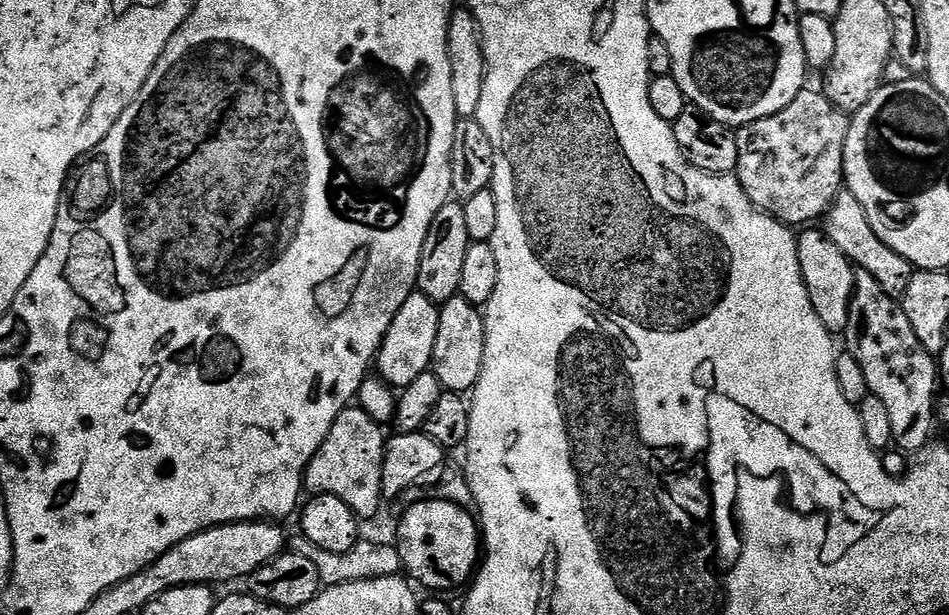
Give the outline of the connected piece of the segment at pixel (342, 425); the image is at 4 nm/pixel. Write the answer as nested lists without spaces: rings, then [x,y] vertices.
[[[349,406],[334,418],[334,426],[330,426],[330,434],[326,434],[326,442],[314,454],[304,472],[304,488],[317,496],[333,496],[342,498],[346,506],[356,511],[361,520],[378,513],[384,495],[382,494],[382,462],[384,461],[384,445],[386,432],[381,424],[374,422],[366,410],[358,406]]]

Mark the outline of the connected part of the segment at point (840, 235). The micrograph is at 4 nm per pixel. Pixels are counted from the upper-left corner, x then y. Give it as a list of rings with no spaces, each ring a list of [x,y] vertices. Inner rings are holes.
[[[841,190],[836,195],[836,201],[828,207],[828,215],[823,224],[823,231],[830,238],[830,242],[834,242],[834,246],[838,246],[838,250],[846,254],[850,263],[859,271],[870,273],[878,282],[878,286],[882,286],[882,290],[886,290],[886,294],[890,294],[897,302],[903,301],[906,286],[910,286],[914,271],[912,264],[902,258],[902,254],[890,250],[890,246],[886,246],[886,242],[882,242],[878,234],[874,234],[874,226],[870,226],[870,218],[866,218],[862,202],[858,202],[852,192]]]

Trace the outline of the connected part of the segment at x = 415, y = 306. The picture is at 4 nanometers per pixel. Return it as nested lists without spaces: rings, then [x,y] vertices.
[[[418,290],[412,292],[406,302],[402,302],[402,310],[394,314],[394,322],[390,322],[390,330],[386,330],[386,338],[374,361],[375,371],[390,387],[402,390],[431,369],[439,317],[440,305]]]

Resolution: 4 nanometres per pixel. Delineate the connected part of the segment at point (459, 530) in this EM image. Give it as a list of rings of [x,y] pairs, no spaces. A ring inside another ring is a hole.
[[[423,498],[417,500],[417,504],[410,505],[399,517],[400,529],[395,548],[400,552],[403,571],[417,585],[420,583],[424,588],[432,588],[428,590],[436,594],[448,594],[451,588],[456,588],[459,584],[464,583],[467,585],[473,579],[482,560],[482,532],[478,527],[477,517],[465,508],[458,507],[454,502]]]

